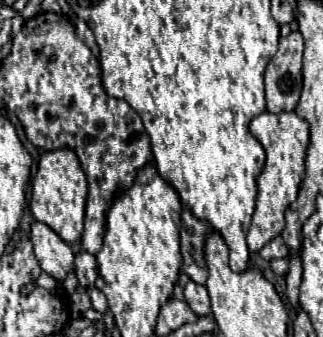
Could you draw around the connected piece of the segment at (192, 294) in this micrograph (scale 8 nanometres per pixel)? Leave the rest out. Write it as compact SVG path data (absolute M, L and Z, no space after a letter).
M189 281L183 291L185 291L185 301L187 301L187 305L191 307L191 311L193 311L197 317L203 317L203 315L209 315L209 313L211 313L209 295L207 295L207 289L205 289L203 285L197 285L197 283Z

